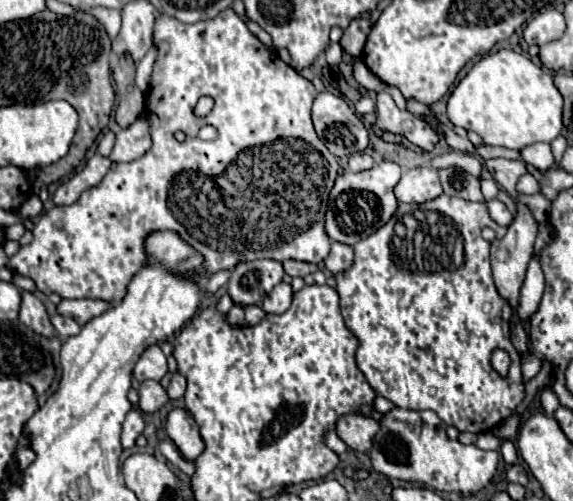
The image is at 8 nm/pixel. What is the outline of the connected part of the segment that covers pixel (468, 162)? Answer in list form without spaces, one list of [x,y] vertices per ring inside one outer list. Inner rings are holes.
[[[455,151],[431,159],[429,161],[429,167],[433,167],[435,171],[449,169],[449,167],[459,167],[459,169],[463,169],[463,171],[475,175],[475,177],[479,177],[481,175],[481,169],[483,169],[483,165],[481,165],[481,161],[477,157],[473,157],[469,153],[455,153]]]

